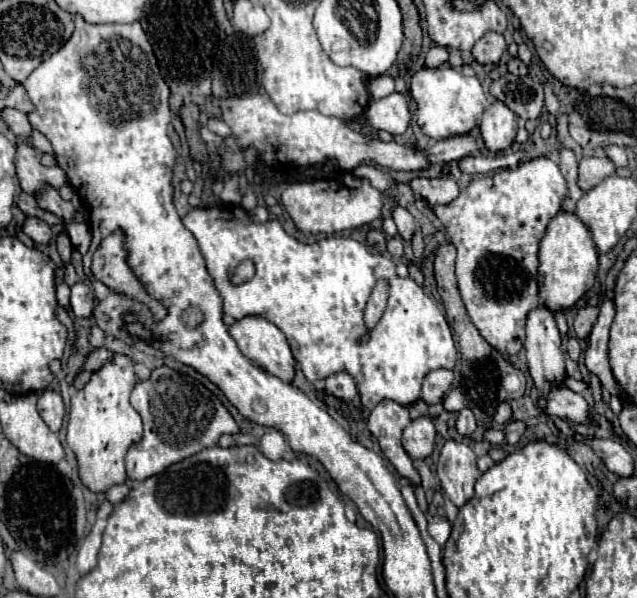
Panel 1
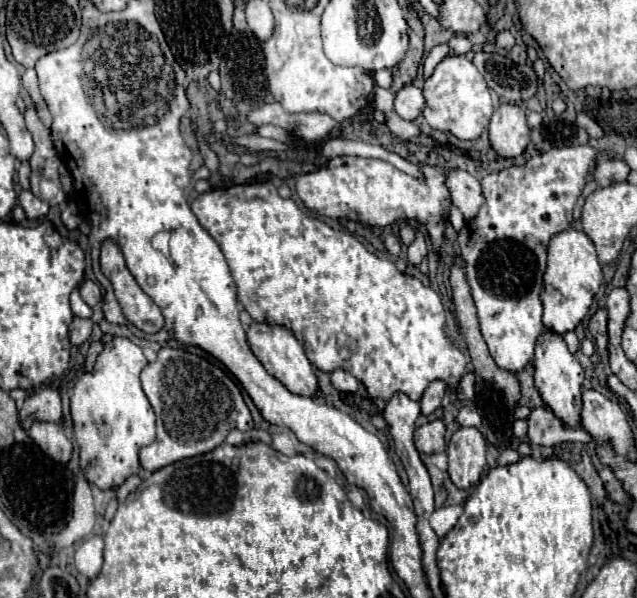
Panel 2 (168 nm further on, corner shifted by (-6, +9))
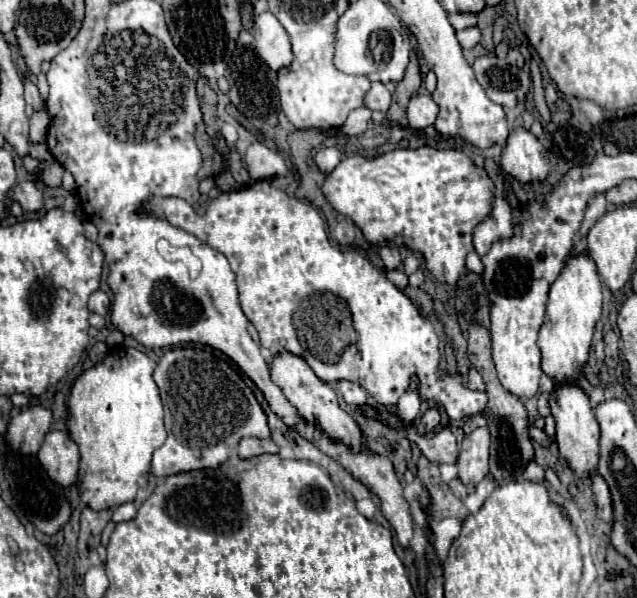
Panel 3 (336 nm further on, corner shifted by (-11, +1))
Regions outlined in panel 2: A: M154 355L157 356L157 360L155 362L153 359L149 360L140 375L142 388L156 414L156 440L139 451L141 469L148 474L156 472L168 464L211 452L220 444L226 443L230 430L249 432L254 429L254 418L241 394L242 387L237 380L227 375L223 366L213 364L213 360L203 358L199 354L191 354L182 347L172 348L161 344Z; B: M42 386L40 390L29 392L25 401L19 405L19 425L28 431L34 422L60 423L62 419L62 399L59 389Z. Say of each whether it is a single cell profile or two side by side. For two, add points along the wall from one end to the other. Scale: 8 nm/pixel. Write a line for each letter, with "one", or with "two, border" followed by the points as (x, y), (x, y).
A: one
B: one

